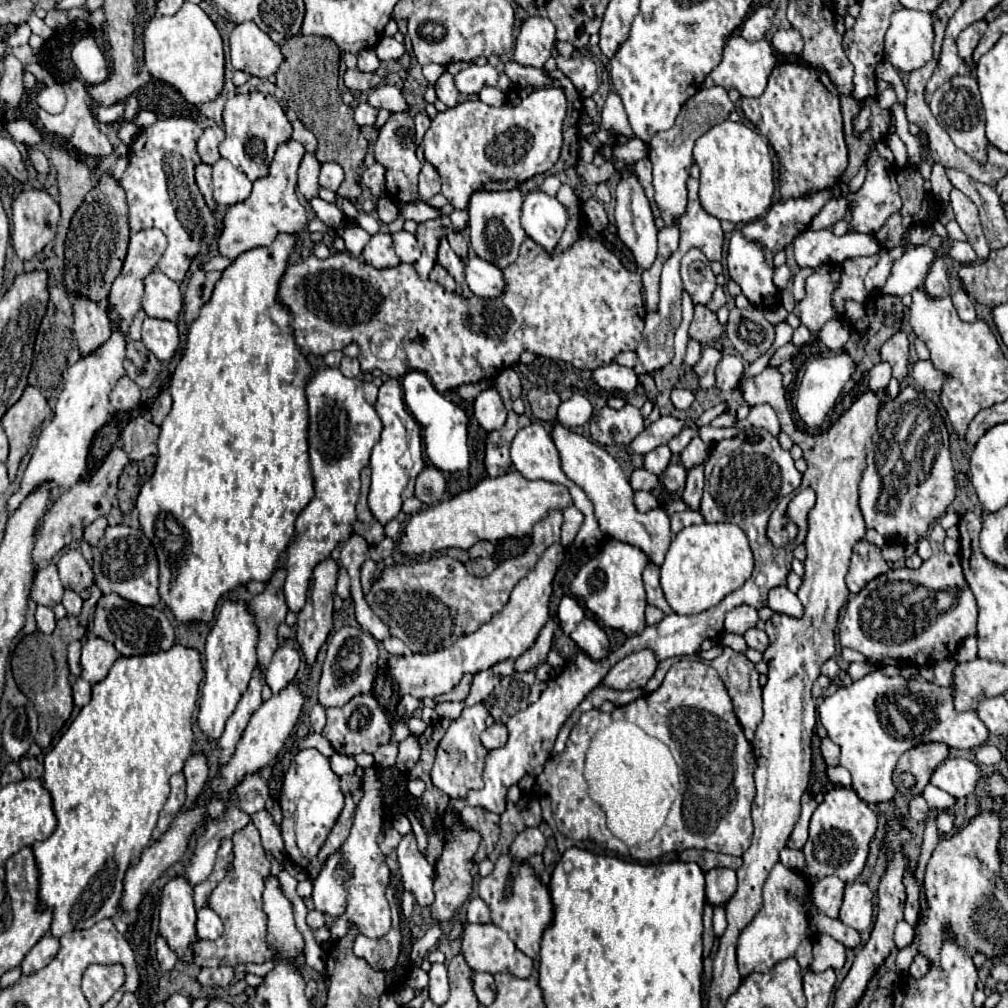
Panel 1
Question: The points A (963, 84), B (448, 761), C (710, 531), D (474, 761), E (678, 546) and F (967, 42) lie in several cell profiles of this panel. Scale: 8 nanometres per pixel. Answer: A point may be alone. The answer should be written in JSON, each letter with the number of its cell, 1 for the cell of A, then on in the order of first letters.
{"A":1,"B":2,"C":3,"D":2,"E":3,"F":4}

